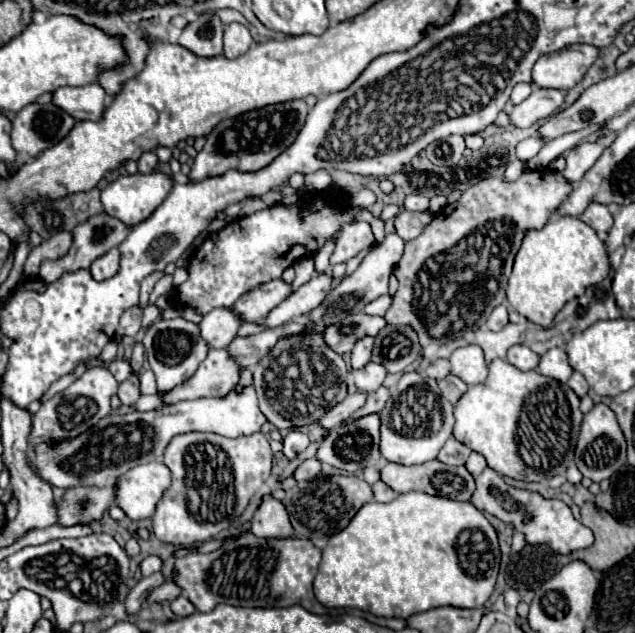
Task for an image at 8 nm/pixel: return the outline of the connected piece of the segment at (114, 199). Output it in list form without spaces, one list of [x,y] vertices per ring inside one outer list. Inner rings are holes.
[[[158,171],[150,175],[122,175],[102,191],[100,199],[110,217],[120,217],[120,221],[136,227],[160,207],[170,187],[172,179]]]

